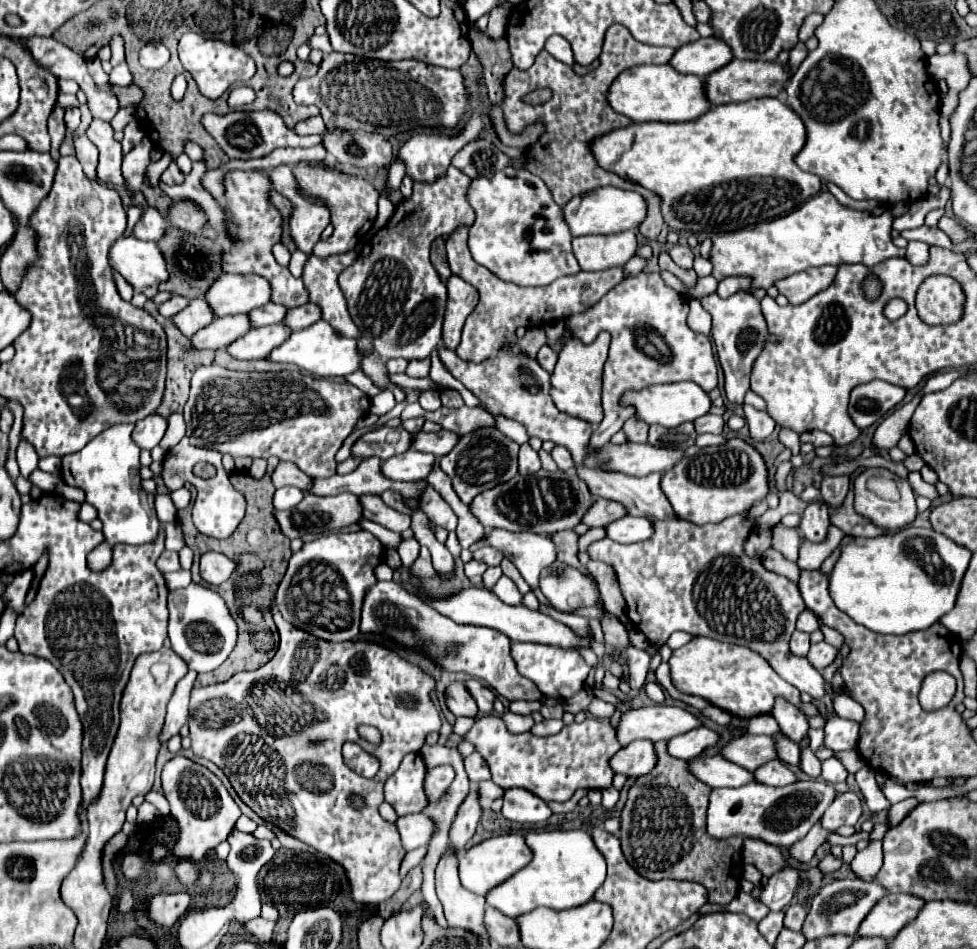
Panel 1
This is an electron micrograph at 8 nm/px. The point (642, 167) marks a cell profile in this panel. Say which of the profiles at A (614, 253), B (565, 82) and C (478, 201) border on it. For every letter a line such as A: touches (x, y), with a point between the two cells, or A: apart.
A: apart
B: touches (612, 171)
C: apart

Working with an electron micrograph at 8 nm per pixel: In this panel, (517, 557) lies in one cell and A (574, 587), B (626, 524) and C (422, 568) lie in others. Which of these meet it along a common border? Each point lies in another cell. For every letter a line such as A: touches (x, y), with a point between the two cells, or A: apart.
A: touches (541, 572)
B: apart
C: apart

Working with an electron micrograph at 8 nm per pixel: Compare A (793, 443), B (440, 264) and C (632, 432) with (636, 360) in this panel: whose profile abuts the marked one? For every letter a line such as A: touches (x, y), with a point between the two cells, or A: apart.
A: apart
B: apart
C: touches (626, 420)

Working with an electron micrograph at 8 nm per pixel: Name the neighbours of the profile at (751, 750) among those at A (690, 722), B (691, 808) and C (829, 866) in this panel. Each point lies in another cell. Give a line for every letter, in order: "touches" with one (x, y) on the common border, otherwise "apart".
A: apart
B: apart
C: apart

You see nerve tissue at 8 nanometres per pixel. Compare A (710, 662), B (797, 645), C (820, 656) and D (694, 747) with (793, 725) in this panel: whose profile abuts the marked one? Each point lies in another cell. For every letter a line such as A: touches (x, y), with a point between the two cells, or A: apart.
A: touches (790, 702)
B: apart
C: apart
D: apart

